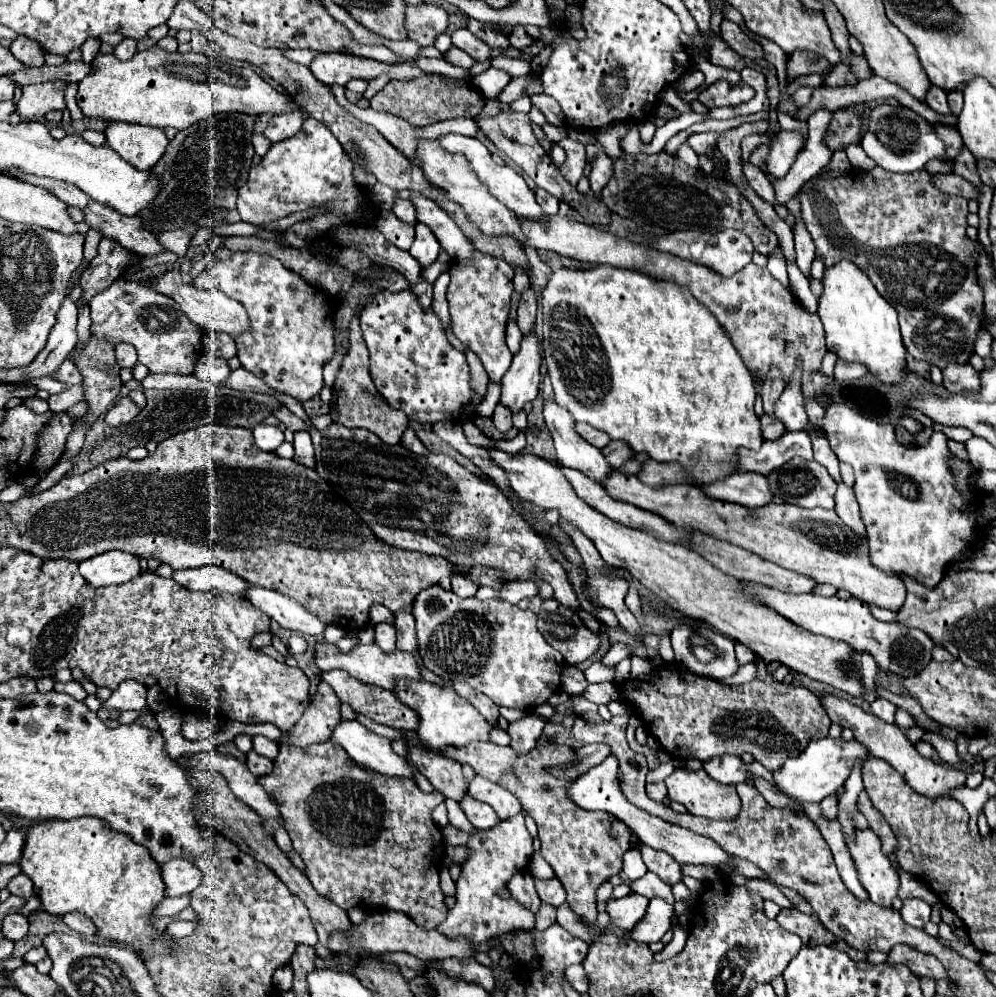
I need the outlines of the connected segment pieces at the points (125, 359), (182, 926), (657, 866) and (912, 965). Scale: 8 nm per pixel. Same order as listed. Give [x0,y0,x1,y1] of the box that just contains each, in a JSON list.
[[115,343,137,369],[167,920,196,938],[639,845,681,885],[889,945,947,979]]

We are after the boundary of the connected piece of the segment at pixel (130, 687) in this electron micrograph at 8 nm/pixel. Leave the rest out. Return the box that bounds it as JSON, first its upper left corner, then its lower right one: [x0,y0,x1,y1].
[99,681,147,715]

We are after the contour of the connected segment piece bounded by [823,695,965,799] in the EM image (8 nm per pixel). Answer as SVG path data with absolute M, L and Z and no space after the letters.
M825 695L823 705L825 705L825 711L829 713L831 721L853 729L855 739L861 741L869 749L869 753L873 757L885 759L891 767L895 767L917 793L923 793L925 797L935 799L939 795L949 795L949 789L953 789L953 787L965 785L965 773L963 771L959 771L955 767L949 767L949 765L939 765L939 763L935 763L931 759L921 757L917 753L917 749L913 747L913 743L905 737L905 733L897 725L885 723L879 717L875 717L871 713L865 713L861 707L851 705L849 701L843 701L843 699L833 697L833 695Z

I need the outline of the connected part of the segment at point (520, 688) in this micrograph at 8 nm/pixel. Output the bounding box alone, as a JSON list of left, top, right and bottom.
[413,585,565,709]

